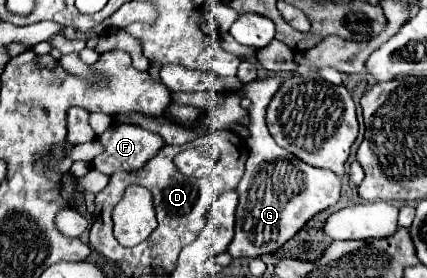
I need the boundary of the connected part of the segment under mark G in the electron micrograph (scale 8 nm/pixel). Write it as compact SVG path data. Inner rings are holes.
M269 76L263 80L255 80L245 84L241 90L237 90L237 96L245 100L245 108L249 110L249 132L251 138L247 140L249 146L249 158L247 158L247 168L245 168L245 176L241 178L239 186L237 186L237 194L239 194L239 206L237 206L237 220L235 220L235 236L227 248L227 252L233 258L257 258L263 254L271 254L275 250L279 250L287 240L291 240L315 214L333 208L339 200L341 194L341 178L337 174L333 174L331 170L323 170L323 168L313 168L301 160L297 160L291 152L287 152L285 148L281 148L273 136L267 130L265 124L265 108L271 102L273 94L277 92L277 88L281 86L281 78L279 76Z

